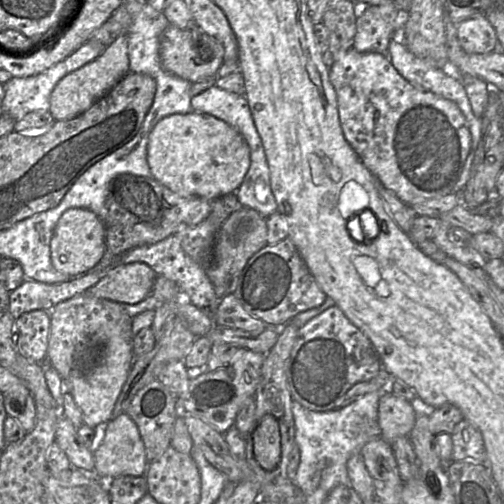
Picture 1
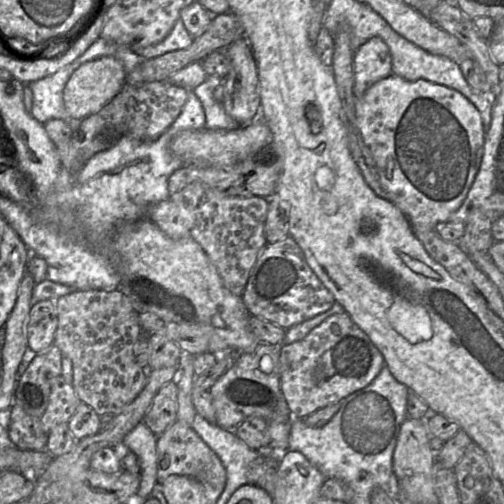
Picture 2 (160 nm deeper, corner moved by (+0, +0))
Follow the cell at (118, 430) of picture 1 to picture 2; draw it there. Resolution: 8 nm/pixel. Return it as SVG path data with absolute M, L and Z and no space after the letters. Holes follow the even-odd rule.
M140 422L123 439L120 449L129 449L140 460L140 486L137 496L141 500L147 499L157 483L157 437Z

